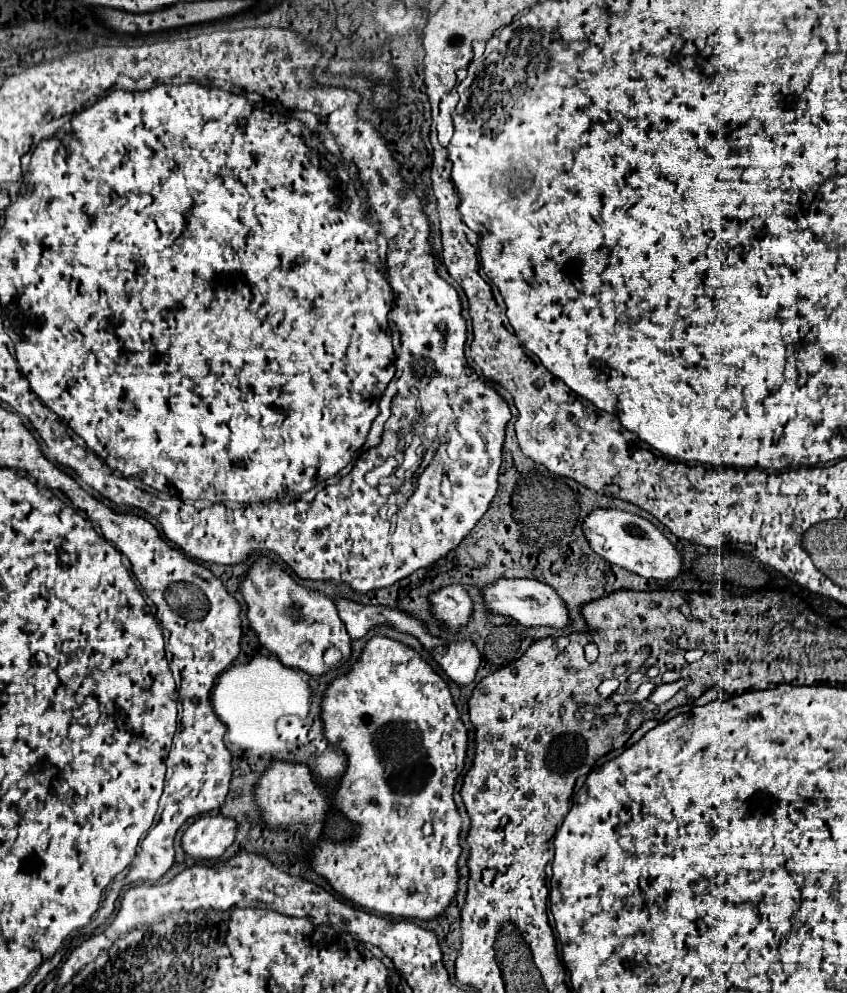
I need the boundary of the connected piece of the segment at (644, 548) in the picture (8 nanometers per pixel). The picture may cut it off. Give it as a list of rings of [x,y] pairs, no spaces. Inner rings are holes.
[[[594,510],[582,524],[584,534],[596,554],[610,564],[622,566],[642,578],[674,580],[682,572],[682,556],[670,540],[648,520],[622,510]]]

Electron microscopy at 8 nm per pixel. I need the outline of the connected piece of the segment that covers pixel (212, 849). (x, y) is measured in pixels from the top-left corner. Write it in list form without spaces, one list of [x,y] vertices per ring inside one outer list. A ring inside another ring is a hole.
[[[202,816],[182,836],[182,848],[190,856],[218,858],[234,842],[238,822],[224,816]]]

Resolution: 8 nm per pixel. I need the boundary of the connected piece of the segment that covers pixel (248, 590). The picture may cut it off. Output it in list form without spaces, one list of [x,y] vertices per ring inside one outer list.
[[[268,558],[258,560],[254,564],[254,572],[248,572],[248,576],[242,580],[240,592],[248,602],[248,620],[260,642],[274,652],[284,666],[304,670],[310,676],[322,676],[328,672],[326,664],[322,662],[322,656],[328,648],[338,648],[346,660],[350,658],[350,636],[338,616],[334,602],[318,592],[298,586],[276,562],[270,566]]]

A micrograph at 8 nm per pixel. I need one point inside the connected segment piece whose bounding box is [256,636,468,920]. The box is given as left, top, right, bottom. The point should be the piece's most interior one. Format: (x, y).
(394, 717)

